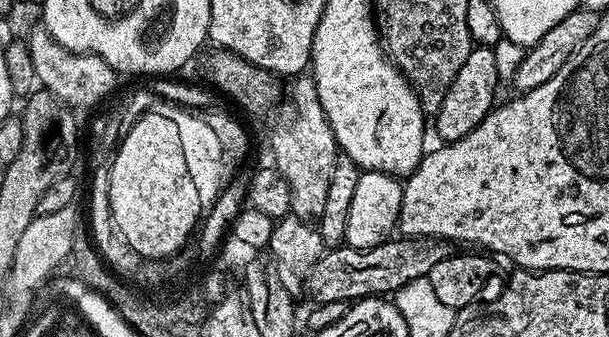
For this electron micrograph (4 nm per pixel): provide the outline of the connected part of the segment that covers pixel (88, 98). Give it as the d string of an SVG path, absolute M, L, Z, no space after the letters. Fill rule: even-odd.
M43 28L30 31L26 35L26 41L30 60L34 64L34 69L38 71L41 87L63 102L65 106L80 112L98 105L103 98L108 100L113 97L112 89L116 86L118 71L110 64L106 64L106 60L102 60L96 54L79 54L68 50L54 41Z

